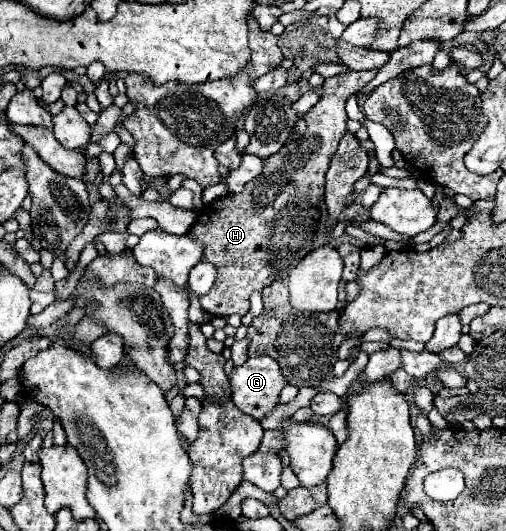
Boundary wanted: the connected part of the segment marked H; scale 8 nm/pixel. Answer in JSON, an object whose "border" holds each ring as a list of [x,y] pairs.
{"border":[[[376,70],[342,72],[326,78],[320,90],[320,102],[304,114],[306,132],[286,142],[274,156],[268,156],[260,176],[250,180],[244,192],[218,198],[198,212],[198,220],[188,236],[202,242],[202,260],[216,266],[216,282],[210,292],[200,298],[204,312],[224,318],[232,314],[244,316],[248,312],[248,298],[254,290],[260,292],[276,280],[286,280],[290,268],[314,250],[324,176],[346,132],[346,100],[354,92],[360,92],[374,74]]]}

